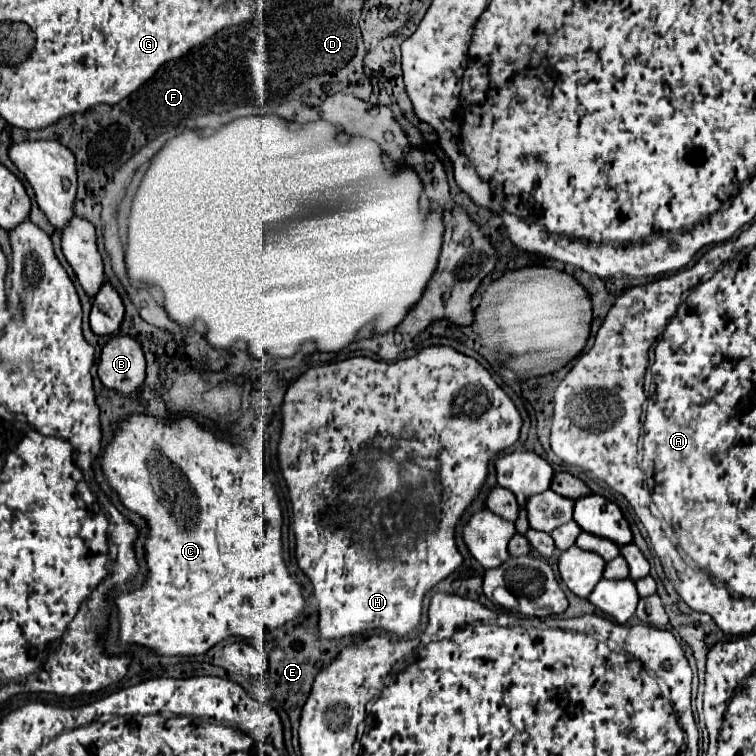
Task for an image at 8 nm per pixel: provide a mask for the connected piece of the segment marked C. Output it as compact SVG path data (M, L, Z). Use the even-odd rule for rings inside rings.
M139 414L131 416L121 424L121 428L115 432L115 438L107 444L107 450L103 454L103 470L105 478L109 480L111 488L117 490L121 502L147 518L151 526L149 540L145 544L145 554L147 554L147 566L149 566L149 578L143 588L137 590L121 590L119 596L115 598L119 606L119 622L121 622L121 642L123 644L141 644L151 650L155 650L161 656L189 656L189 654L203 654L207 652L213 644L219 640L225 640L227 636L243 636L243 638L255 638L263 630L273 630L287 620L295 620L301 616L305 602L301 596L299 584L289 576L285 562L283 562L283 550L281 550L281 506L275 496L275 490L271 482L265 478L263 470L263 460L253 458L249 452L245 452L241 446L233 446L229 442L221 442L215 434L203 430L193 418L183 416L181 420L175 420L173 424L165 424L163 420Z

